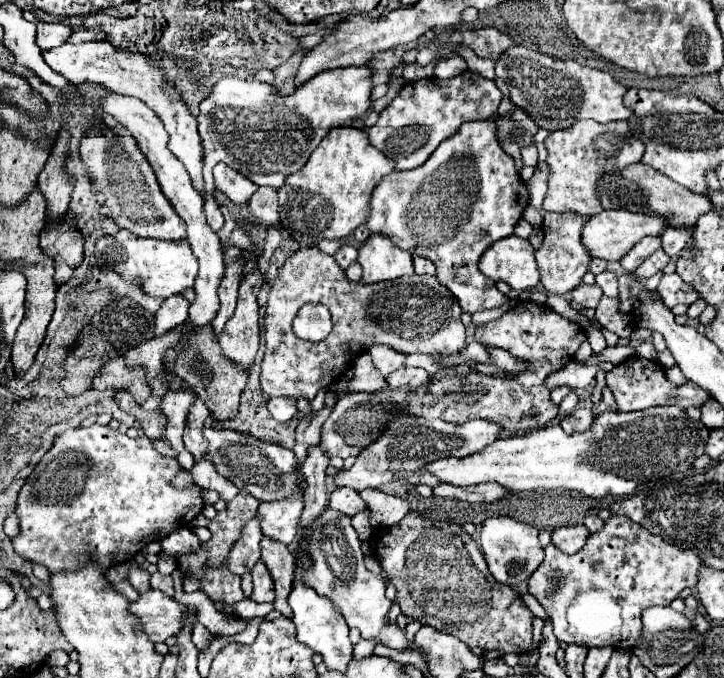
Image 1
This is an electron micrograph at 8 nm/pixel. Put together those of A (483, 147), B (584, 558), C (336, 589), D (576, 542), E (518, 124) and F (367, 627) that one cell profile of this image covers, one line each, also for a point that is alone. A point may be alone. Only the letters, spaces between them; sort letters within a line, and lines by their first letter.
A
B
C F
D
E

